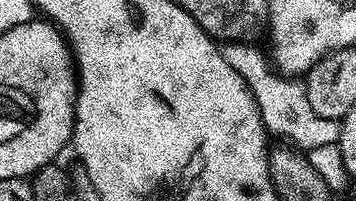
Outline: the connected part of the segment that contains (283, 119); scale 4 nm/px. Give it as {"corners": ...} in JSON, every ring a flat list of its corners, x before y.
{"corners":[[230,43,224,48,224,60,248,85,260,109,261,121,266,127,266,132,287,139,291,142,287,142,288,144,301,151,336,144,340,138,340,124,334,119,318,117,307,99,304,84,296,78,277,72,271,66,270,60,267,57,266,60,258,49,254,44]]}

